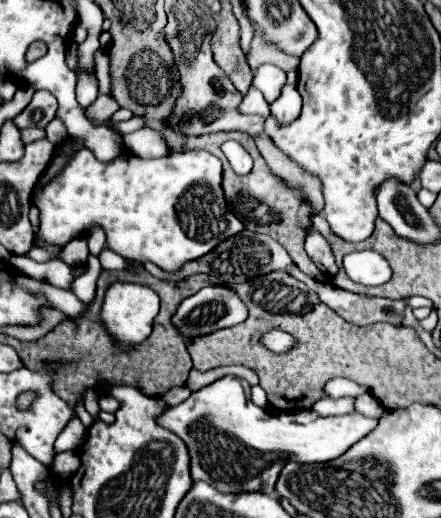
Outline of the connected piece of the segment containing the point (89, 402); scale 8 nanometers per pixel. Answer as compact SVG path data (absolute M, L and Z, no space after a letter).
M94 388L88 389L84 393L84 406L85 409L93 416L97 417L97 414L100 411L99 404L99 395Z

